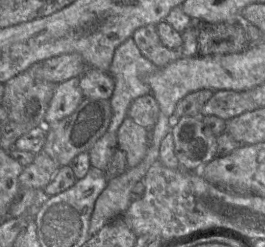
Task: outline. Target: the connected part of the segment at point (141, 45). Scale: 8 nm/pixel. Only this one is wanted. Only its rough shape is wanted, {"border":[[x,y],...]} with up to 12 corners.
{"border":[[157,25],[136,29],[132,38],[142,55],[158,67],[180,57],[164,46]]}

